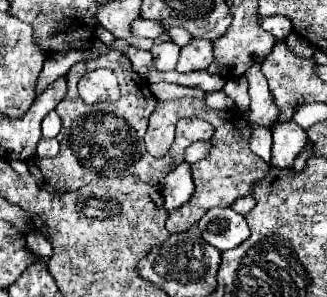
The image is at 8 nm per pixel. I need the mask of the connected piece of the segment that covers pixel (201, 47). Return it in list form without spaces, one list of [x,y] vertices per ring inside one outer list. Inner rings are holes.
[[[193,38],[187,46],[181,48],[181,56],[175,70],[177,72],[205,70],[211,62],[213,62],[213,42],[205,38]]]

